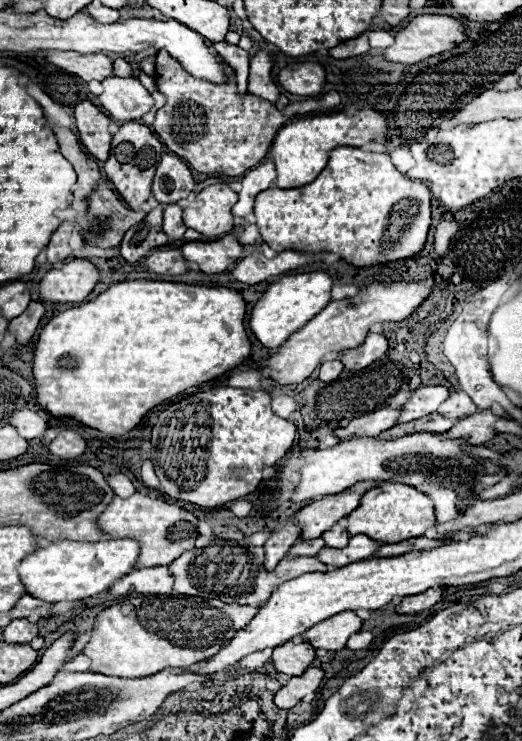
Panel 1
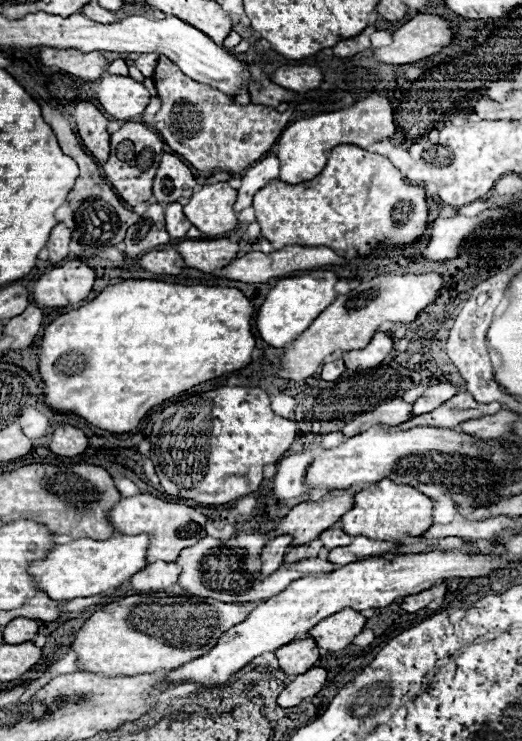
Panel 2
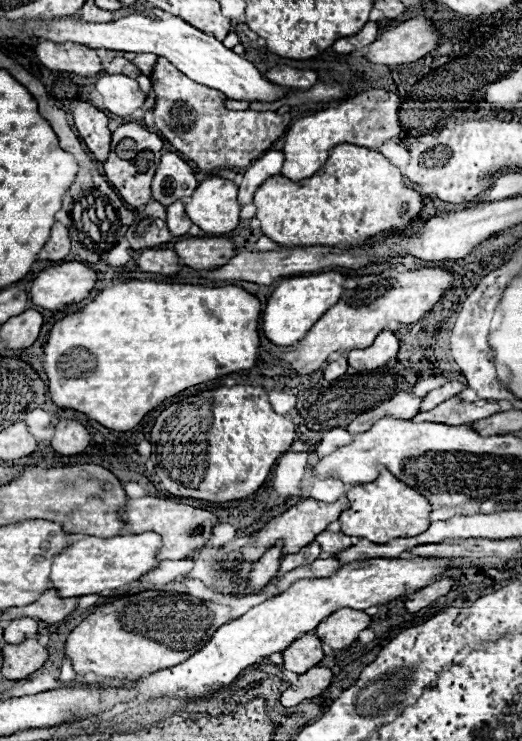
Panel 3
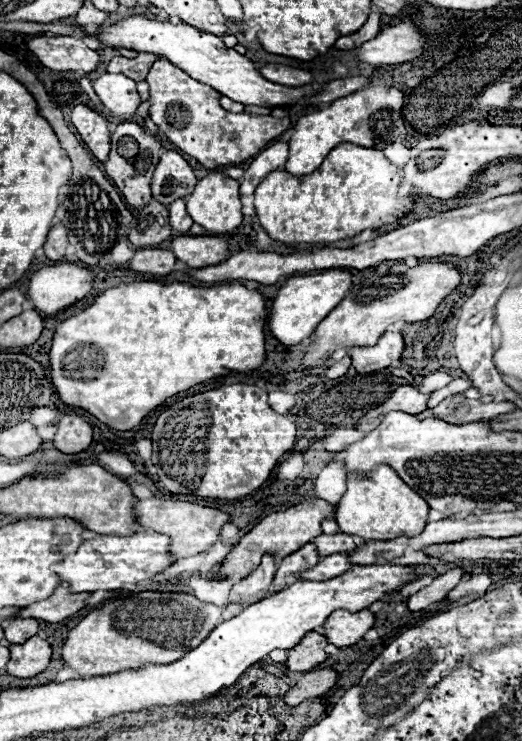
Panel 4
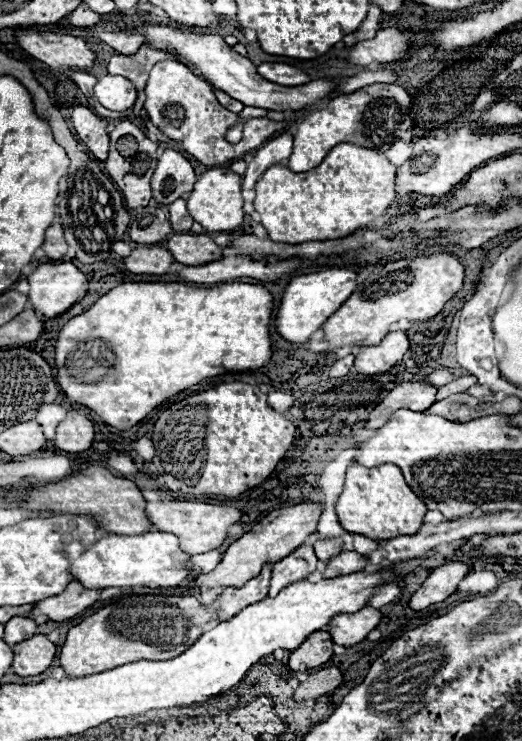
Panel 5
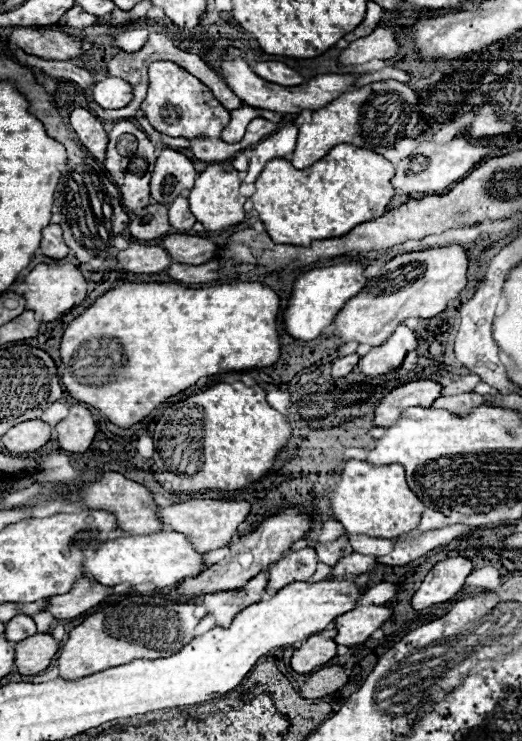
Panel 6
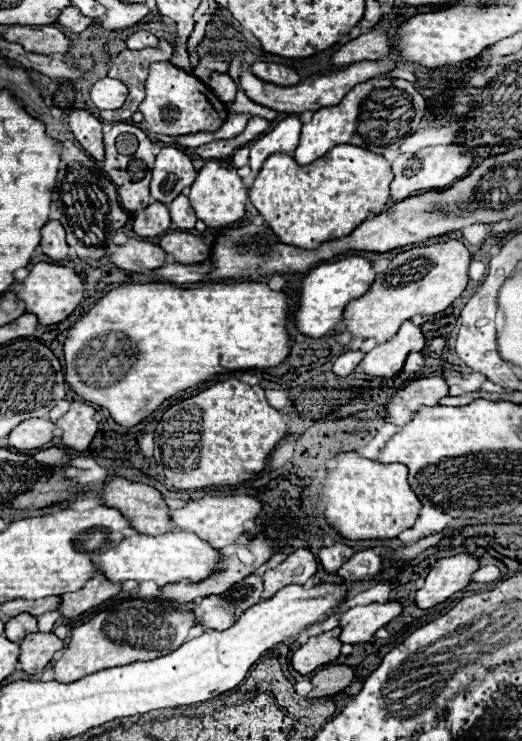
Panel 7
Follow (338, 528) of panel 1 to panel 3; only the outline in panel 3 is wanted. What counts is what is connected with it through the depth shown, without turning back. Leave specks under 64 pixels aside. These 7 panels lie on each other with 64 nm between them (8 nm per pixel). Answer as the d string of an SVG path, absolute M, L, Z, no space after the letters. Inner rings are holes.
M324 532L324 534L316 536L316 542L320 544L322 552L326 552L326 554L336 554L336 552L342 552L342 548L352 546L350 536L342 534L342 532Z

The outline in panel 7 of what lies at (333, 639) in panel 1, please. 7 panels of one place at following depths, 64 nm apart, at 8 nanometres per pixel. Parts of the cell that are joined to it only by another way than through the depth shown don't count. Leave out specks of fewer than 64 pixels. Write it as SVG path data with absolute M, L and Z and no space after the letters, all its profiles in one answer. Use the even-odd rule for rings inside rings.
M386 602L386 604L366 604L366 606L354 606L350 608L342 618L342 634L340 640L344 644L360 644L372 640L376 630L380 626L386 626L392 622L396 616L402 614L402 604L400 602Z

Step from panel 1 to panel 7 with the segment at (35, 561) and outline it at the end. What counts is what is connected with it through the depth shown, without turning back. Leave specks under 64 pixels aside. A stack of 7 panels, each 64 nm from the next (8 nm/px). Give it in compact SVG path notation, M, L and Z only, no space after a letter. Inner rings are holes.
M184 530L166 532L160 536L136 534L136 536L124 538L110 550L94 554L94 562L110 582L154 580L158 586L176 584L180 580L200 582L216 572L220 558L222 554L218 552L218 548L212 548L206 540L200 540L194 532L184 532Z

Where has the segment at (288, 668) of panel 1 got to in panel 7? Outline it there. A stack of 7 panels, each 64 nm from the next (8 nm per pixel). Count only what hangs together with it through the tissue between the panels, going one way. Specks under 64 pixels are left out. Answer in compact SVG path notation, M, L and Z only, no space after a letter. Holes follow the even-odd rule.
M334 628L330 632L312 636L304 646L300 646L292 656L292 666L300 674L310 674L340 656L342 642L338 640L342 628Z

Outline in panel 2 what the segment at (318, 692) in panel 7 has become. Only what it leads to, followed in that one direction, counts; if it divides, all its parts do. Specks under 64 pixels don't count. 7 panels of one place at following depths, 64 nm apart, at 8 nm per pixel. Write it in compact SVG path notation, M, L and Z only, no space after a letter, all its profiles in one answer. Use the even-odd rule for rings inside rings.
M310 668L304 674L298 674L278 696L278 704L282 708L290 708L300 704L306 698L316 696L328 684L328 670L326 668Z

